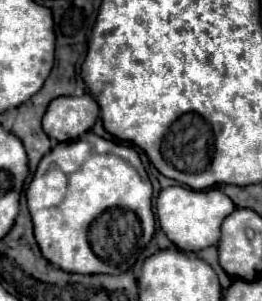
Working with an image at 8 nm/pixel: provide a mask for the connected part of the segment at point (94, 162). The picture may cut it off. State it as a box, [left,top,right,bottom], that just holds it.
[26,130,156,274]

